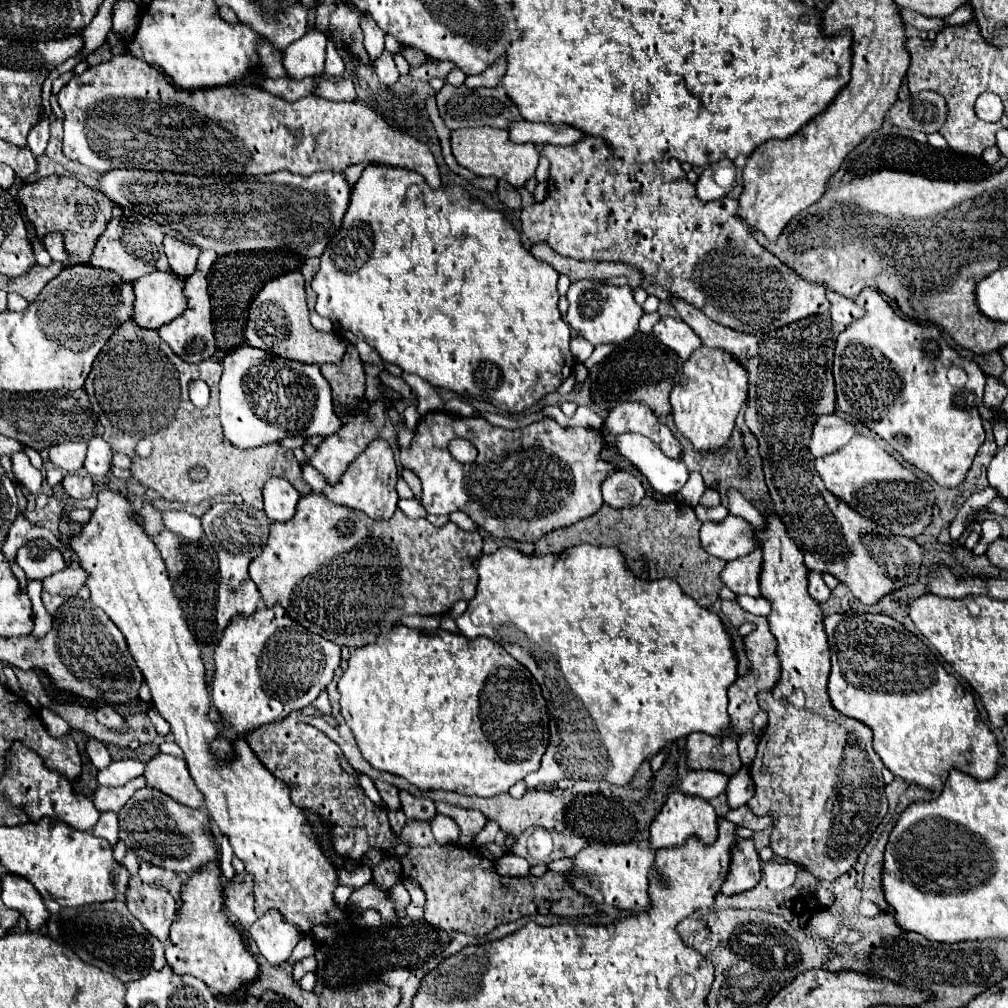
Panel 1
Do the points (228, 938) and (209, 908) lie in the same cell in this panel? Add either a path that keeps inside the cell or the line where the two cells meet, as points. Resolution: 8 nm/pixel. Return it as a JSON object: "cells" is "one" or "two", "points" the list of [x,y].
{"cells":"one","points":[[212,926]]}

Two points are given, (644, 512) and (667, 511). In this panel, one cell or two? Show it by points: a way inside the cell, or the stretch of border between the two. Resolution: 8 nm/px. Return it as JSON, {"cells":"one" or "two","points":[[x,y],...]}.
{"cells":"one","points":[[656,508]]}

